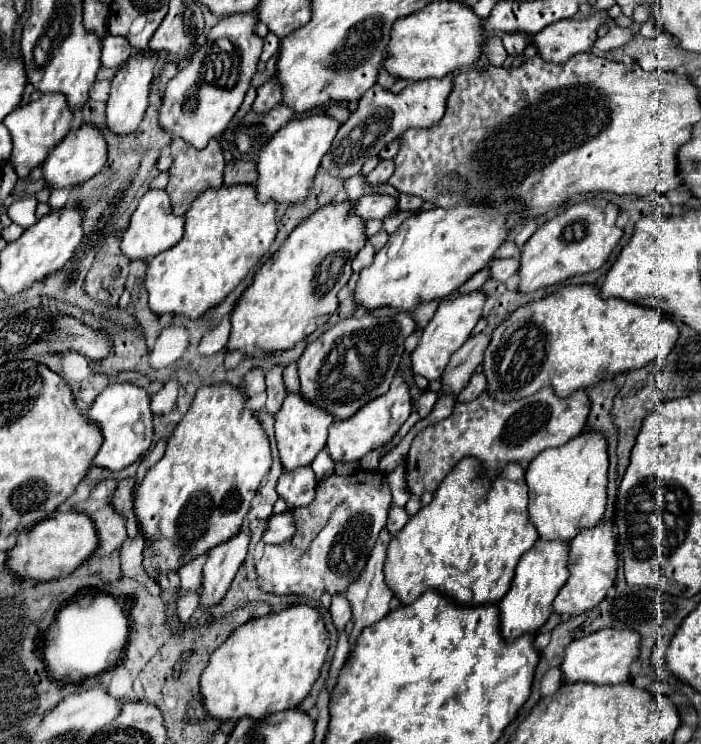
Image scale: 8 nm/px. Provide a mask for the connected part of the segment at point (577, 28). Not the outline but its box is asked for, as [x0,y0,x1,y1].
[533,12,607,64]

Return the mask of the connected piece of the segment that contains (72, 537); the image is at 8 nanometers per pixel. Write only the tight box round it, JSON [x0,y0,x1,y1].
[5,510,99,582]

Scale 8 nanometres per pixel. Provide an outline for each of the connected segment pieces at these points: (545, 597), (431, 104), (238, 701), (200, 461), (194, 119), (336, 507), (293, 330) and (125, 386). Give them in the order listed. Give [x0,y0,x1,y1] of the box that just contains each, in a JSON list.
[[499,540,569,640],[321,76,453,178],[201,604,329,720],[133,382,271,578],[159,12,263,148],[257,470,391,600],[227,202,367,354],[87,382,153,470]]

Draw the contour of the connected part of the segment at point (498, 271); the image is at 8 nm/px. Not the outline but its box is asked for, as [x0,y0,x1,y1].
[491,258,519,282]

